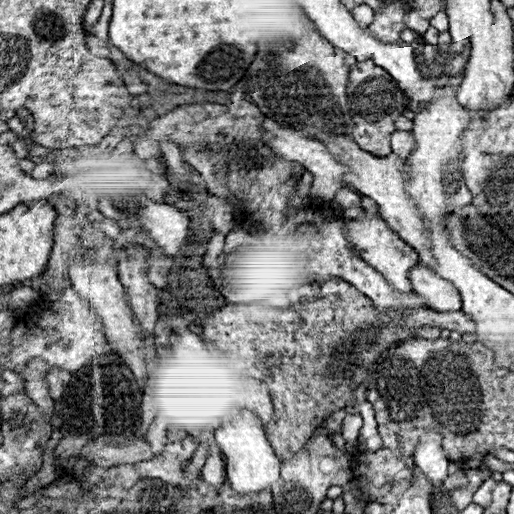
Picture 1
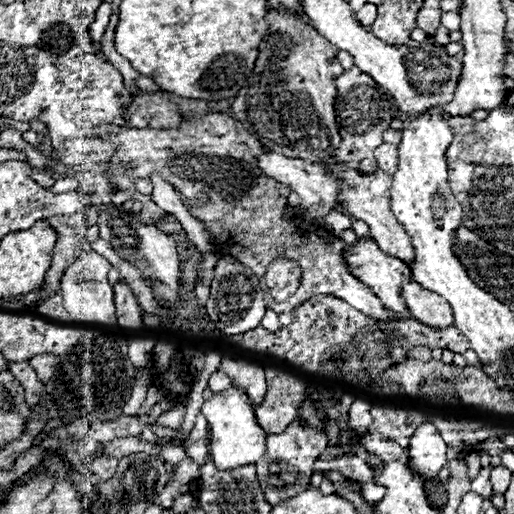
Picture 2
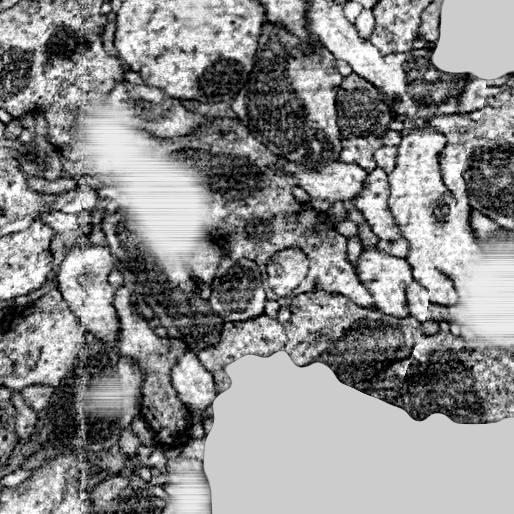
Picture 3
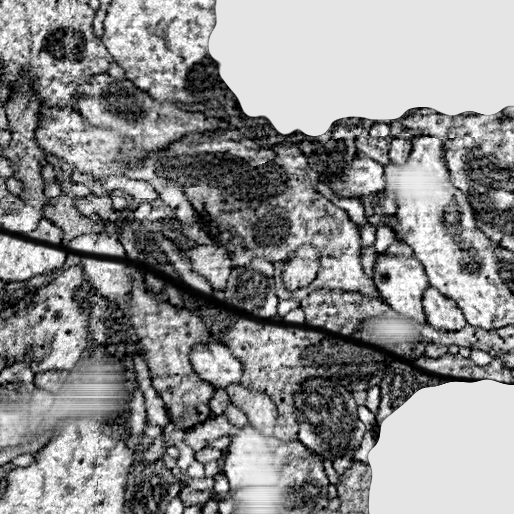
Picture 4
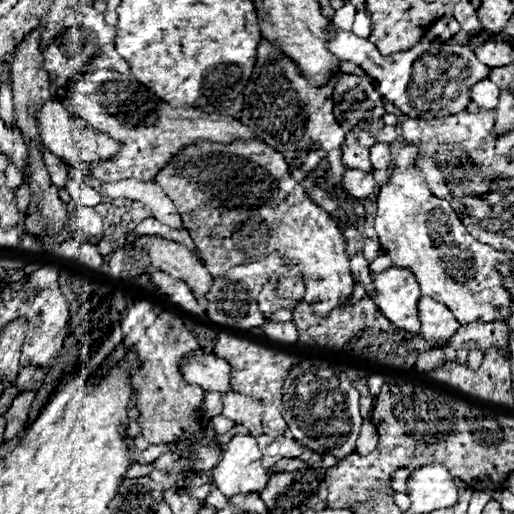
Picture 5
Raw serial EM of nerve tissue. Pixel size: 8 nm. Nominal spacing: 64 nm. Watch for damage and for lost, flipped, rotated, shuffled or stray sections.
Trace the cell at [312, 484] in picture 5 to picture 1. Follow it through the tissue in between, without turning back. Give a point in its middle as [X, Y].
[304, 482]

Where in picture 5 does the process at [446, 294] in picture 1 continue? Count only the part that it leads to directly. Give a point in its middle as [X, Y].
[436, 322]

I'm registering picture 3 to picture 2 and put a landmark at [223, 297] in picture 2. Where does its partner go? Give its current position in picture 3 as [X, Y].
[224, 286]

